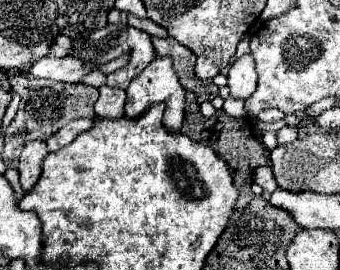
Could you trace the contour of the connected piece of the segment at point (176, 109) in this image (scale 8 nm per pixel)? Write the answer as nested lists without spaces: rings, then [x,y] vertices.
[[[158,56],[158,58],[154,58],[154,60],[142,70],[140,76],[136,76],[136,78],[130,82],[130,86],[128,86],[128,90],[126,90],[126,96],[128,96],[128,100],[126,100],[126,118],[136,120],[136,118],[140,118],[150,106],[154,106],[154,104],[158,104],[158,102],[164,102],[166,108],[164,108],[164,118],[162,118],[162,122],[164,122],[164,126],[166,126],[168,132],[178,134],[178,132],[182,130],[182,124],[184,124],[184,94],[186,94],[186,90],[182,88],[182,84],[180,84],[178,78],[176,78],[176,72],[174,72],[174,68],[172,68],[172,60]]]

